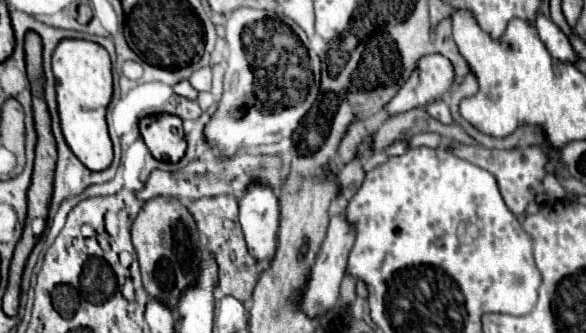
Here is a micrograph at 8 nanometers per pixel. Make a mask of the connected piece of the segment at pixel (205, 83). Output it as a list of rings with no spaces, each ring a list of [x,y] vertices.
[[[208,67],[198,69],[196,73],[192,73],[190,83],[196,91],[210,91],[212,89],[212,71]]]

